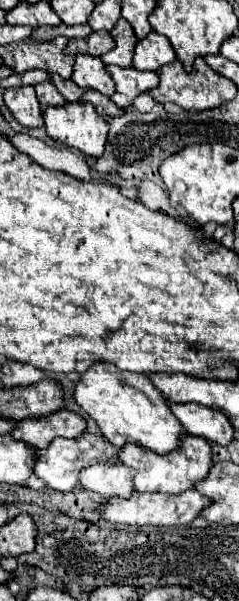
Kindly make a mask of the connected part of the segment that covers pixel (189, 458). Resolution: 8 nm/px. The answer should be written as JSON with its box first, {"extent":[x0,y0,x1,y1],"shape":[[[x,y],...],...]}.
{"extent":[118,434,212,494],"shape":[[[182,434],[182,446],[174,450],[174,454],[150,454],[150,450],[142,450],[142,446],[126,444],[122,448],[122,454],[118,456],[120,462],[136,470],[134,476],[134,490],[136,492],[164,492],[164,494],[180,494],[200,478],[208,474],[208,468],[212,466],[212,450],[210,444],[204,438]]]}

